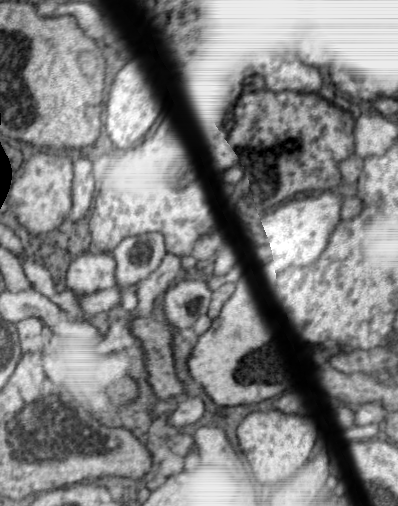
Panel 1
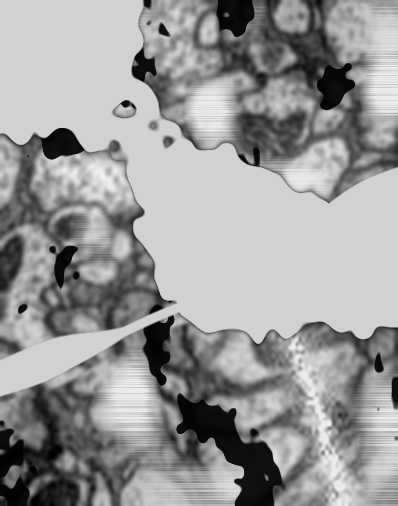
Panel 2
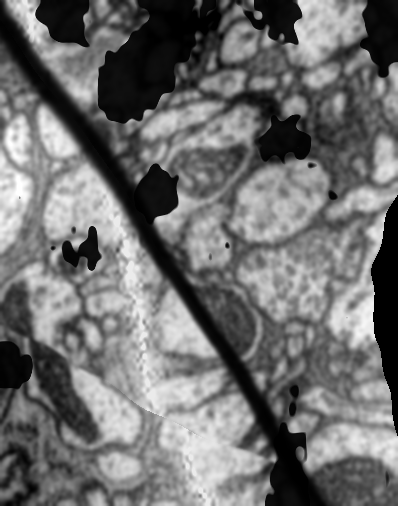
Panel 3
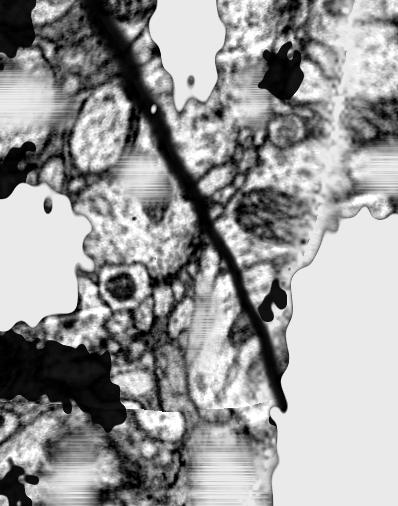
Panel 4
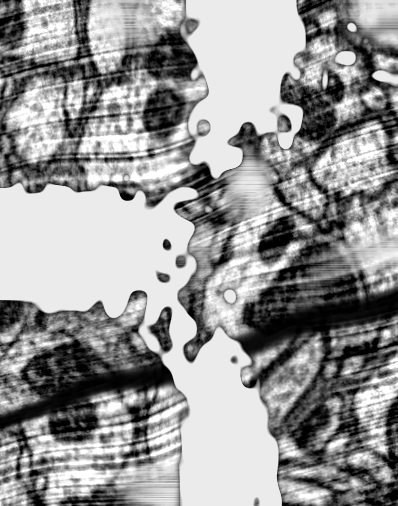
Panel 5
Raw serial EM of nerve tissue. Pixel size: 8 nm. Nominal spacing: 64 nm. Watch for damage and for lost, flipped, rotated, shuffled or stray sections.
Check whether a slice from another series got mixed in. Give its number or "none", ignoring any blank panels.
none

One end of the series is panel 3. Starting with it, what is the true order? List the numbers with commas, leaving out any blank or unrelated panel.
3, 2, 4, 5, 1

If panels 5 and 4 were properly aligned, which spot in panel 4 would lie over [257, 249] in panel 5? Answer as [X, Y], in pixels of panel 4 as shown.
[227, 334]

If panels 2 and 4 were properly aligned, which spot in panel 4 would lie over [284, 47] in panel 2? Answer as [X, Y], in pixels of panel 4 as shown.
[297, 119]

